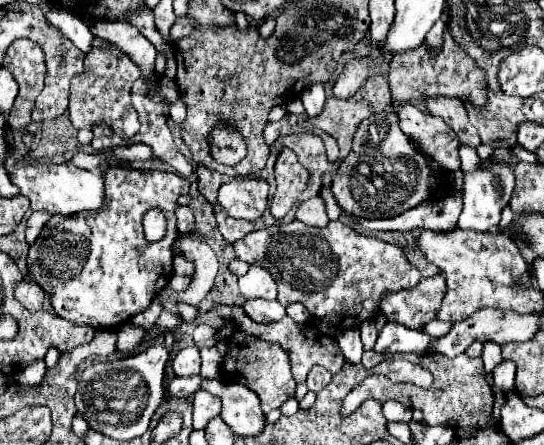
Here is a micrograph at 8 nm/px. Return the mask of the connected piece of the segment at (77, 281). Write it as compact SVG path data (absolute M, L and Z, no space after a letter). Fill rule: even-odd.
M111 165L105 171L103 179L105 179L105 203L101 211L83 211L69 217L59 217L59 215L51 217L41 229L37 241L29 247L27 267L33 279L49 295L55 315L73 321L77 325L89 325L95 331L115 331L119 325L127 323L133 315L145 311L155 299L155 295L161 289L165 289L165 285L173 275L173 243L179 237L179 229L175 225L177 197L189 193L189 181L185 181L177 173L137 171L117 165ZM151 207L163 209L167 217L167 235L163 241L155 245L147 243L141 231L141 217Z

